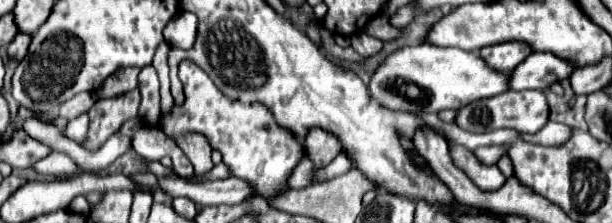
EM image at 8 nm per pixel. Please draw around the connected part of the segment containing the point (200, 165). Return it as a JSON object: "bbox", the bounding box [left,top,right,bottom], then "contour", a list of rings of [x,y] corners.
{"bbox":[175,134,213,176],"contour":[[[199,134],[181,136],[175,142],[185,152],[185,156],[191,160],[191,164],[195,168],[195,176],[203,176],[203,174],[207,174],[213,168],[213,162],[211,162],[211,146],[207,142],[203,142]]]}

